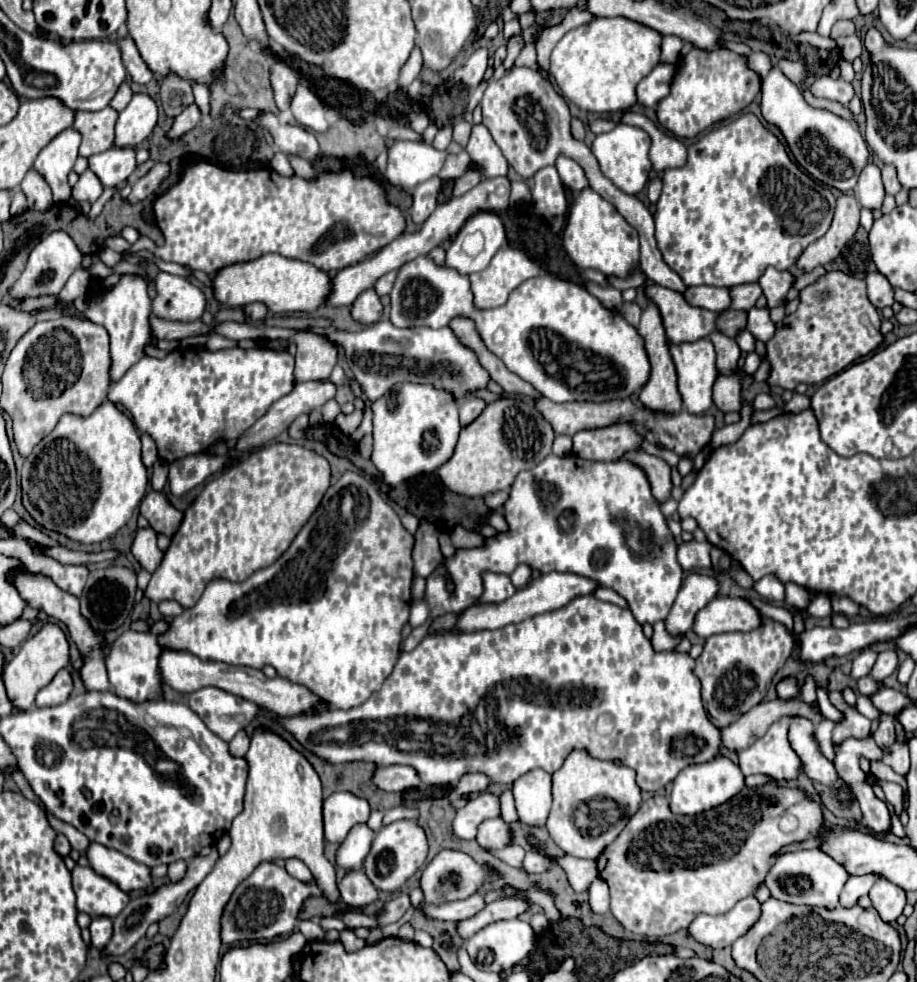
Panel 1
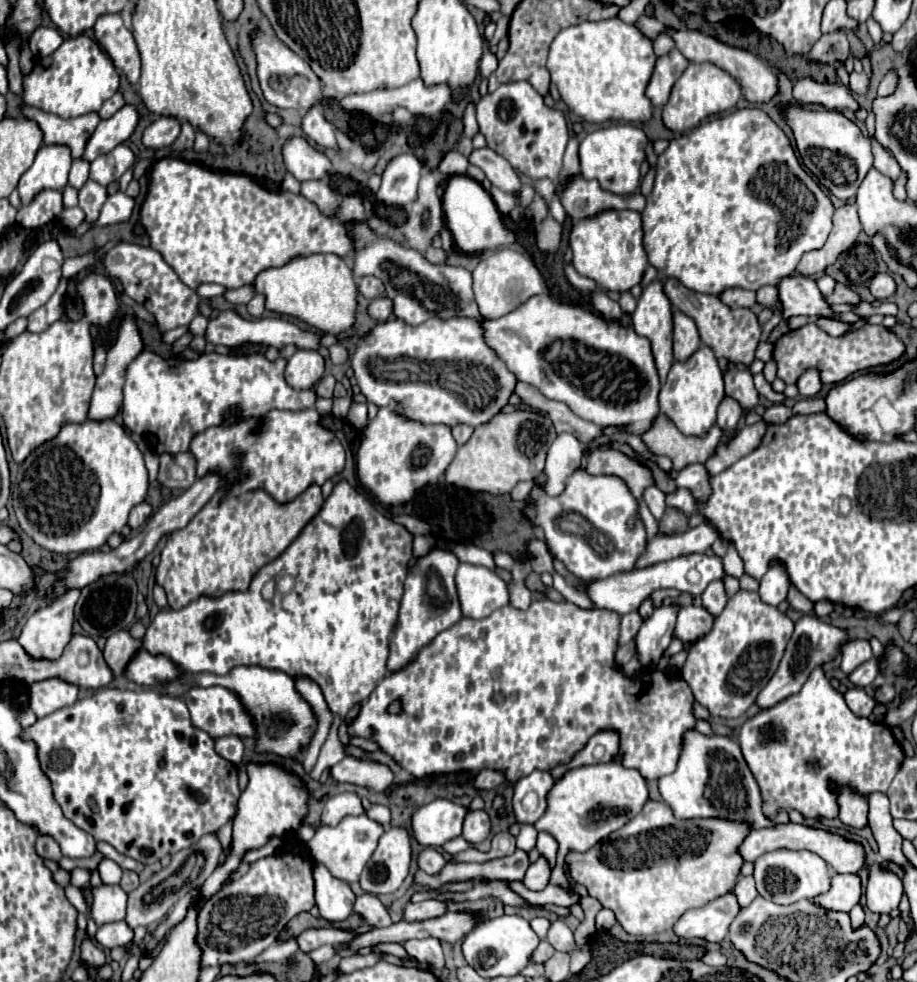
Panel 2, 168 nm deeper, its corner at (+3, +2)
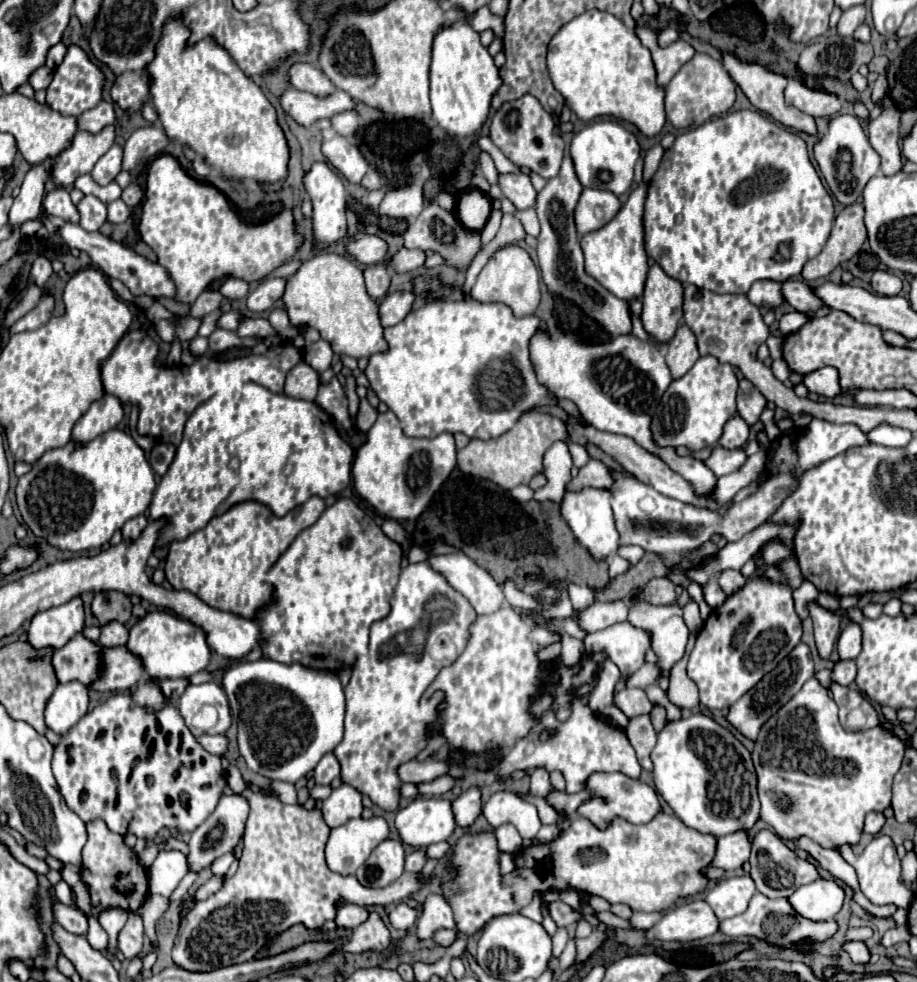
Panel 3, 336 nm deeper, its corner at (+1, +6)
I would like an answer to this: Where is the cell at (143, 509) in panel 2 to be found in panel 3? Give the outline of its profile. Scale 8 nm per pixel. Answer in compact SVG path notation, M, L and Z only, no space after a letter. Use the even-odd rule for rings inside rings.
M140 514L140 516L136 516L136 518L130 518L130 520L122 526L122 538L124 538L124 540L132 540L132 538L140 536L140 532L146 528L146 524L148 524L148 518L146 518L144 514Z

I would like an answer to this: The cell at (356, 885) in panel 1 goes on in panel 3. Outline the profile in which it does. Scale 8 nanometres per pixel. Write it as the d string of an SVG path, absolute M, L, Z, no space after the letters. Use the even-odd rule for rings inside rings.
M368 910L368 920L354 928L350 942L342 948L346 952L364 952L364 950L386 950L390 946L390 932L382 922L382 916L376 910Z

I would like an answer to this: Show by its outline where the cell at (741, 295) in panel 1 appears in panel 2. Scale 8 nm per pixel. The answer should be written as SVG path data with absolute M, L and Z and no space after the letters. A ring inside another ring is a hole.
M762 286L758 288L758 304L768 306L768 308L776 308L778 304L778 286Z

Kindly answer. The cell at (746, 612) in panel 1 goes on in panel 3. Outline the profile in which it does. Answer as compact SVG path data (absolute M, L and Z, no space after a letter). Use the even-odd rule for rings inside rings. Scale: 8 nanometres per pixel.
M642 600L630 608L628 622L652 634L652 650L660 658L660 672L668 676L670 666L682 658L688 644L688 624L684 622L682 606L654 606Z

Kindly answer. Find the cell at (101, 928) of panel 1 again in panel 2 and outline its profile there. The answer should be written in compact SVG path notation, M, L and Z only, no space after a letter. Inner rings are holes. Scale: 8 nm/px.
M122 920L114 924L104 924L96 932L96 942L102 944L106 950L116 948L116 946L128 946L134 940L134 930Z

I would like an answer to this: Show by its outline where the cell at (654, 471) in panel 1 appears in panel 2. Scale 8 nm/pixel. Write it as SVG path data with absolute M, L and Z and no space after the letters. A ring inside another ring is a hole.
M594 450L588 458L586 472L592 476L618 476L636 500L640 500L642 492L652 484L652 472L618 450Z

